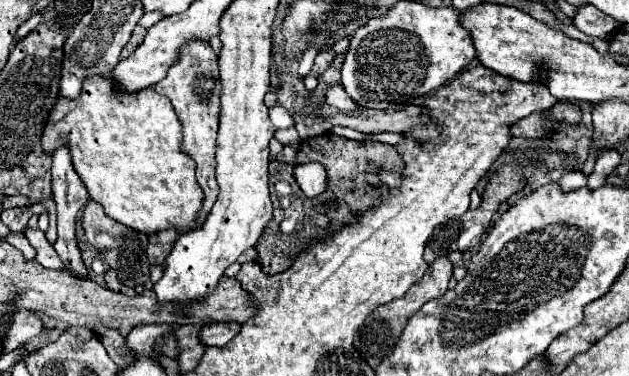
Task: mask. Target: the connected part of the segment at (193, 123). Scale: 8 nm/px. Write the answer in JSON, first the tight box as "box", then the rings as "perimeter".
{"box":[155,39,219,225],"perimeter":[[[189,39],[179,51],[177,63],[173,63],[165,75],[155,87],[159,95],[165,95],[171,99],[175,113],[183,125],[183,151],[189,153],[197,163],[197,181],[205,193],[205,205],[201,215],[197,217],[197,225],[201,225],[213,207],[219,187],[215,181],[215,139],[217,139],[217,127],[219,127],[219,67],[217,67],[217,55],[211,49],[209,41],[203,39]]]}

